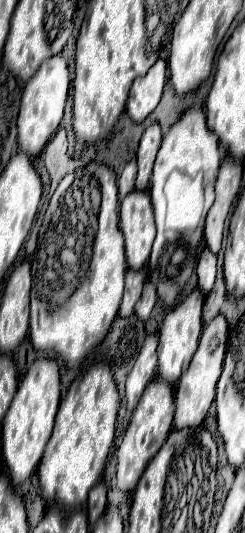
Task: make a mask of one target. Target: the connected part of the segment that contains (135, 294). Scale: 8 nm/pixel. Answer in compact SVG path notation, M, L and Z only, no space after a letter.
M128 270L126 272L126 290L124 290L124 298L120 304L120 316L130 316L134 312L134 304L138 302L140 294L142 294L142 286L146 280L146 272L144 270Z

